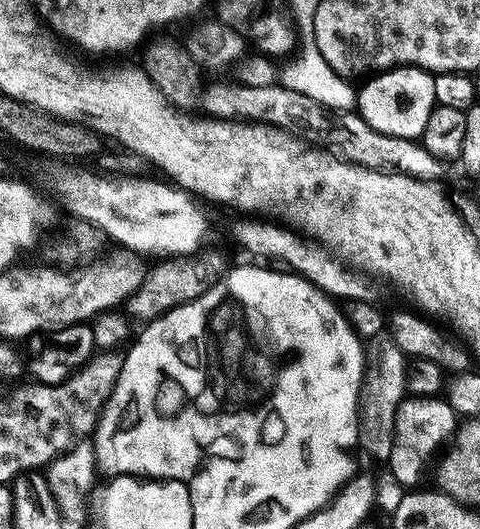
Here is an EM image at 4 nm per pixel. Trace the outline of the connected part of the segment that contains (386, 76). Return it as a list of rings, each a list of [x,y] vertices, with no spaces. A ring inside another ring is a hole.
[[[396,66],[368,77],[363,84],[357,90],[357,111],[369,128],[389,136],[422,139],[429,112],[437,105],[435,79],[428,71],[419,66]]]

